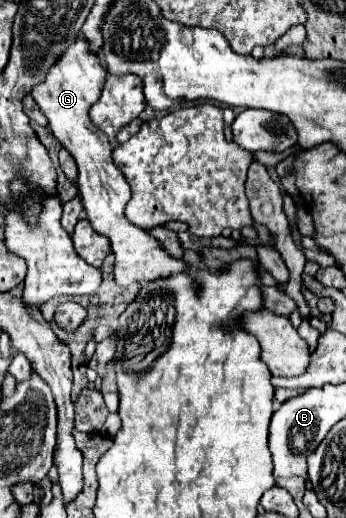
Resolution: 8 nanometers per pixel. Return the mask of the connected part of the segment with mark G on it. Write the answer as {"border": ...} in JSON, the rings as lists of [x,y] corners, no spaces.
{"border":[[[80,35],[76,43],[72,43],[72,47],[68,47],[68,51],[64,51],[64,55],[48,69],[44,83],[38,83],[30,95],[38,103],[40,111],[46,115],[48,127],[52,129],[54,137],[76,159],[76,165],[78,165],[76,185],[78,185],[88,221],[100,235],[106,235],[112,243],[112,253],[116,257],[116,263],[114,263],[116,283],[122,287],[130,283],[144,285],[152,279],[166,277],[174,271],[184,271],[186,265],[182,263],[182,259],[174,259],[168,253],[164,253],[158,241],[150,237],[148,231],[132,225],[124,217],[124,205],[130,199],[130,187],[124,175],[118,171],[118,167],[112,161],[112,145],[92,125],[88,117],[90,107],[100,97],[104,79],[106,79],[106,71],[100,63],[100,57],[88,51],[88,43],[84,43],[84,37]]]}

